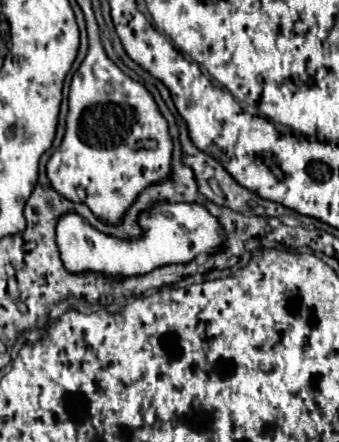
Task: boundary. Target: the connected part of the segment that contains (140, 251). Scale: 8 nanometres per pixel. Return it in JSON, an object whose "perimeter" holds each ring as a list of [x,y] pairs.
{"perimeter":[[[158,201],[138,215],[142,235],[136,239],[118,239],[94,229],[78,213],[64,213],[56,223],[56,243],[68,271],[94,271],[110,277],[144,275],[156,267],[188,263],[200,253],[216,253],[224,243],[224,233],[216,217],[200,203]]]}

